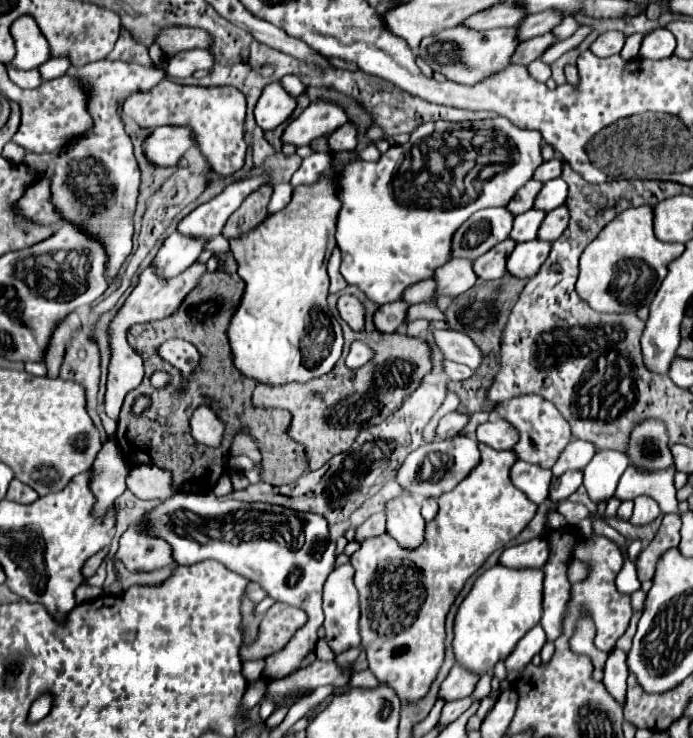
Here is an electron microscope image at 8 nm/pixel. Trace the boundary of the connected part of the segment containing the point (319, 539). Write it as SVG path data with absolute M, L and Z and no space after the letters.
M209 491L200 494L180 492L172 498L168 498L168 502L162 502L152 512L148 512L146 518L148 518L150 534L162 536L172 544L176 564L194 564L194 562L202 562L206 558L214 558L214 560L226 564L226 568L230 568L232 572L238 572L238 574L246 576L248 580L260 584L268 592L268 596L272 596L274 600L294 604L308 614L306 628L300 628L296 632L294 640L290 640L290 646L286 646L282 652L276 652L266 658L264 676L268 676L268 678L288 676L306 654L314 652L316 640L318 640L316 630L324 622L322 586L336 564L336 542L332 542L328 536L328 522L324 516L312 514L312 512L298 512L298 510L278 506L278 504L220 500L214 496L212 491Z

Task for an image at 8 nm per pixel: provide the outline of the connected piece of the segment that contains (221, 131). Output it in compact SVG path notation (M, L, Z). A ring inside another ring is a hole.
M162 80L154 90L136 92L124 102L124 114L136 120L142 128L158 126L192 126L196 144L202 154L208 158L210 168L218 174L234 174L242 168L246 158L244 142L244 118L246 118L246 100L242 92L230 86L202 88L202 86L182 86L172 80Z

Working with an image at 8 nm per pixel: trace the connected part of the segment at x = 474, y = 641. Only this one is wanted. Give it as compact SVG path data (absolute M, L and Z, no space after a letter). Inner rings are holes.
M496 564L494 568L486 570L472 586L470 594L464 598L464 602L458 608L456 622L454 622L454 654L456 662L464 668L470 668L472 672L484 674L494 668L498 660L504 660L518 644L518 640L534 628L542 618L542 580L544 572L540 568L508 568L502 564Z

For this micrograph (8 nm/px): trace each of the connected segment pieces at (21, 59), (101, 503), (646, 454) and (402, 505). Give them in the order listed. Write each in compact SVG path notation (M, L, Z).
M22 16L12 24L12 36L16 40L16 58L8 66L16 66L22 70L34 70L38 64L50 60L50 44L42 36L40 28L30 20L30 16Z
M108 438L94 462L94 494L98 496L98 504L94 508L96 516L102 516L108 506L126 490L124 478L130 472L130 464L126 462L122 448L116 438Z
M658 418L638 422L630 432L626 456L630 466L642 472L656 472L674 466L666 424Z
M400 496L388 502L388 534L408 550L418 548L424 542L424 518L420 514L420 506L412 496Z

